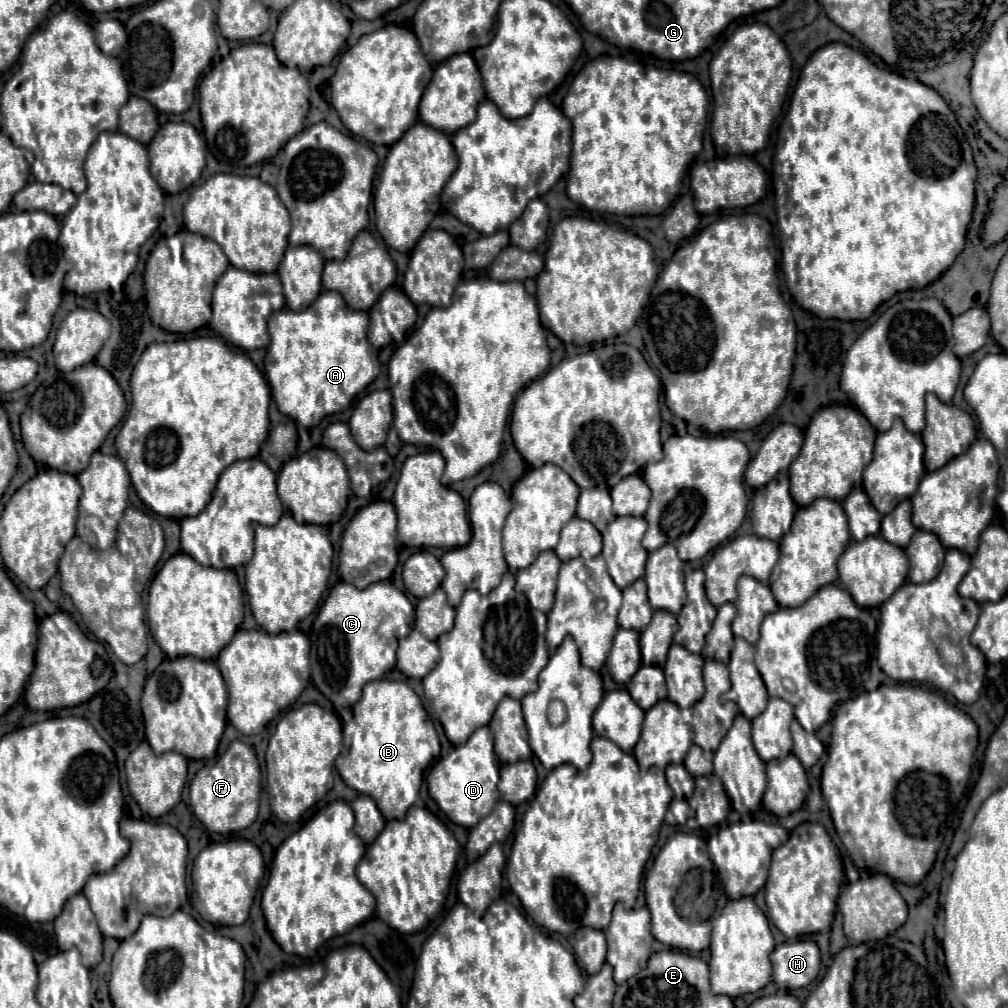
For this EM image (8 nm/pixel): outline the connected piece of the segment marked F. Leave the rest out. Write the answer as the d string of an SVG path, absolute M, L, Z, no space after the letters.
M234 740L212 766L198 770L190 784L190 806L194 816L212 832L230 834L248 828L258 816L260 804L260 766L250 746Z

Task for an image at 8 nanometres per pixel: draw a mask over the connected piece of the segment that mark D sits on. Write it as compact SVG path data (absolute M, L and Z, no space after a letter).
M488 726L478 728L464 746L454 748L446 758L438 760L428 774L428 792L440 810L454 822L464 828L472 828L478 820L486 818L490 810L500 800L498 794L498 776L500 762L494 752L494 738Z

